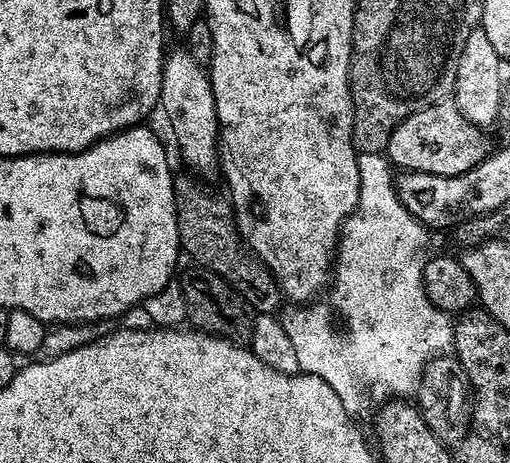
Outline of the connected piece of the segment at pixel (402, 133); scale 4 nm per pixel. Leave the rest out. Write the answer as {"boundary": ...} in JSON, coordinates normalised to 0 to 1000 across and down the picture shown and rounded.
{"boundary":[[[869,218],[824,244],[808,244],[769,287],[755,333],[767,354],[788,369],[829,369],[849,378],[900,378],[924,369],[963,333],[965,315],[953,302],[947,276],[912,257],[896,220]]]}

